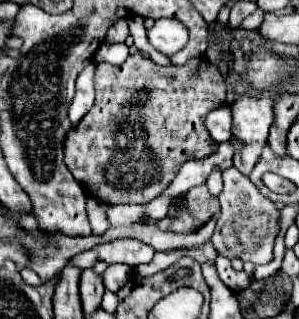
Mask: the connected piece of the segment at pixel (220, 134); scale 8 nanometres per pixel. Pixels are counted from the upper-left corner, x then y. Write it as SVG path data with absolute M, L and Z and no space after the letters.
M229 103L209 111L205 117L205 129L209 131L209 135L215 143L223 143L223 141L231 139L231 123L233 123L233 117L231 117Z

